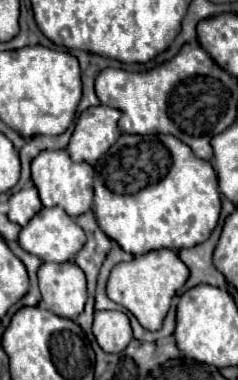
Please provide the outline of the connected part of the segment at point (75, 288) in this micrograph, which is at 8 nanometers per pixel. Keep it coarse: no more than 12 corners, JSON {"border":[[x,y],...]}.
{"border":[[75,261],[41,263],[43,305],[75,319],[87,277]]}

